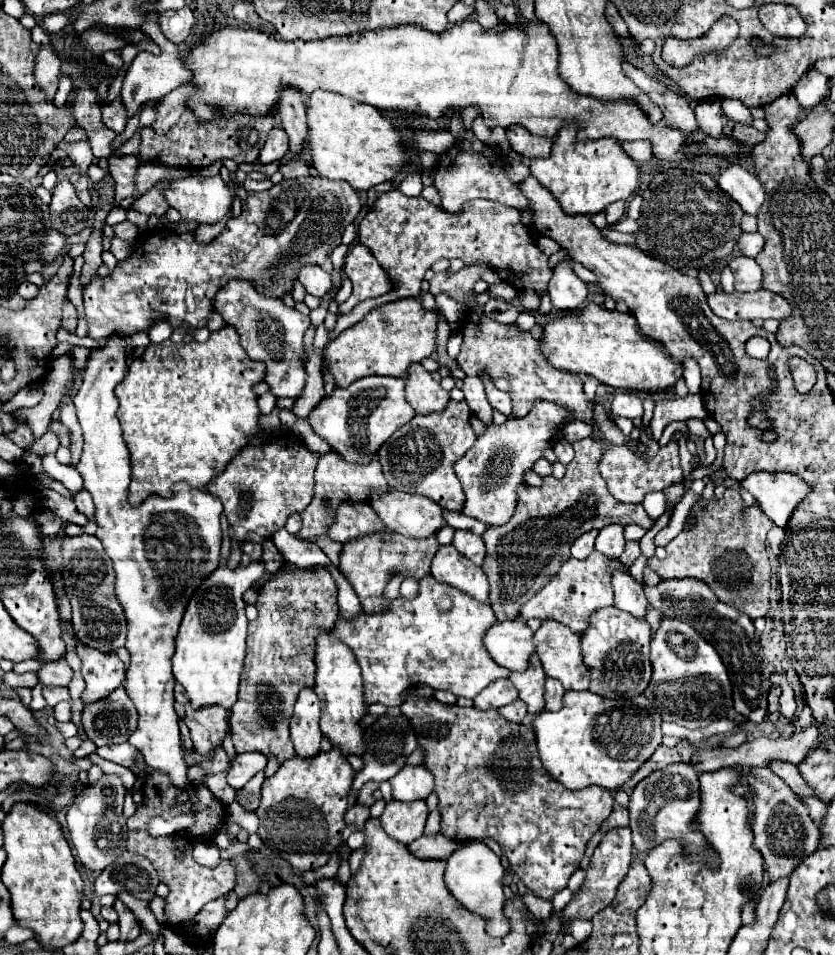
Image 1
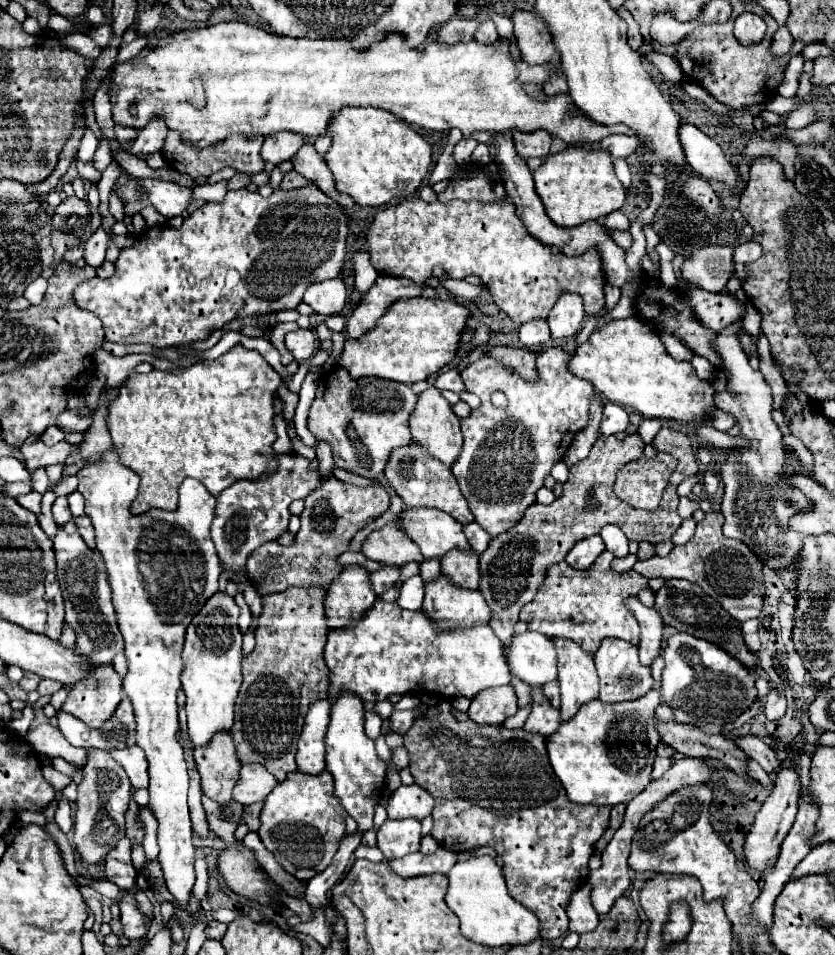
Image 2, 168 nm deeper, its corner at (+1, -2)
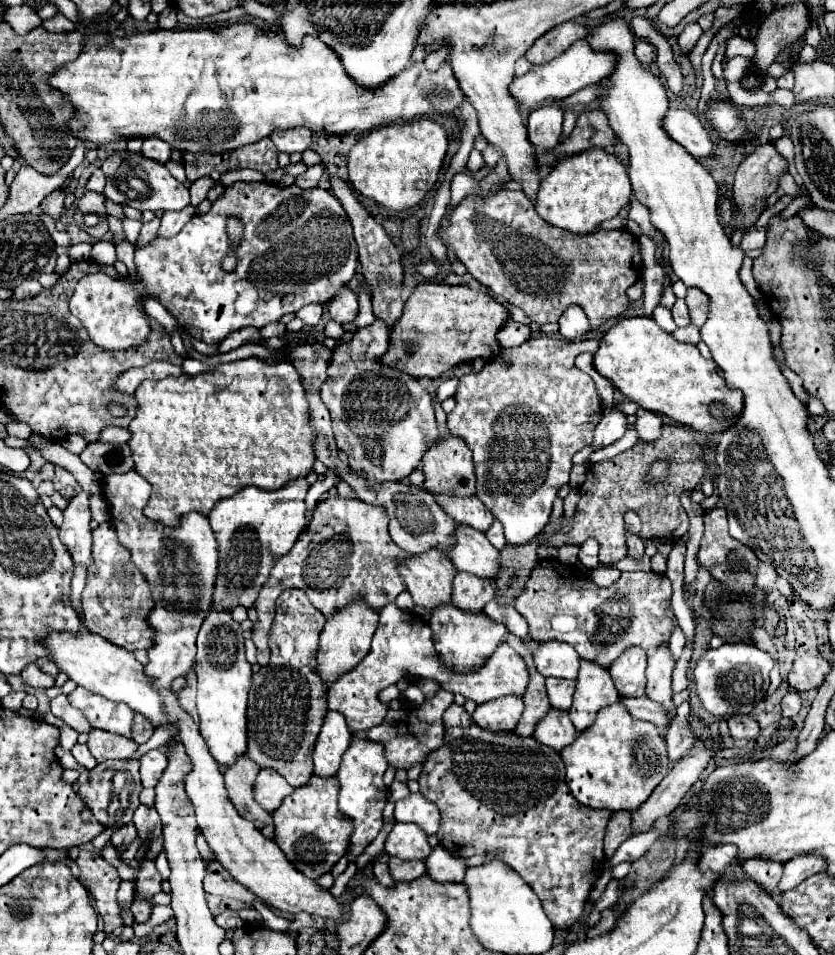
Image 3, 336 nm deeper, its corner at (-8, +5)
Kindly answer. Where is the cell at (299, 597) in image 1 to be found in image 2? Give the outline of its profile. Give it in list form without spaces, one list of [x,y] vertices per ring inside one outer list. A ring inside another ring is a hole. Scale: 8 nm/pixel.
[[[288,588],[286,592],[270,594],[262,598],[260,626],[256,630],[256,648],[242,664],[242,688],[236,700],[236,718],[232,726],[232,740],[242,764],[258,762],[262,764],[278,782],[286,780],[286,774],[296,772],[296,748],[298,738],[308,714],[308,706],[314,700],[328,698],[328,668],[324,662],[326,646],[326,616],[324,616],[324,598],[322,588]]]

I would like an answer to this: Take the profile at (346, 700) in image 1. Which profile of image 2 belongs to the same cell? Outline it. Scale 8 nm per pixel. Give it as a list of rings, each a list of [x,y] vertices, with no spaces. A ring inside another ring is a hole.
[[[342,694],[332,704],[332,720],[326,734],[326,770],[334,776],[334,796],[340,800],[342,808],[348,816],[352,816],[358,824],[360,832],[368,832],[372,828],[374,808],[384,790],[386,764],[378,758],[374,740],[370,740],[364,732],[364,704],[354,694]]]

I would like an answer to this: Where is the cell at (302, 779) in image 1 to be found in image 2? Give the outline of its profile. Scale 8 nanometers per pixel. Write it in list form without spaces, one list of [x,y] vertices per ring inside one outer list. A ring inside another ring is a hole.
[[[292,772],[266,798],[258,836],[288,874],[298,880],[310,880],[330,866],[338,844],[346,834],[344,818],[344,808],[334,800],[334,780],[330,772],[318,776]]]

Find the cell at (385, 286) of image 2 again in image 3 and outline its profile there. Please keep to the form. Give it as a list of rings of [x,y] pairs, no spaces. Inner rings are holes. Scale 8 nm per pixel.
[[[375,319],[367,327],[359,327],[347,343],[337,345],[335,357],[329,363],[329,377],[321,385],[321,399],[331,413],[337,447],[347,453],[349,467],[357,475],[369,481],[399,481],[407,477],[413,469],[417,469],[429,441],[437,439],[437,421],[433,415],[433,403],[431,403],[429,391],[417,379],[405,373],[399,373],[395,369],[381,367],[381,363],[375,359],[367,359],[367,357],[377,357],[377,355],[369,355],[369,351],[365,349],[361,353],[361,345],[363,347],[381,345],[383,341],[389,341],[389,331],[391,331],[389,325],[385,325],[385,321],[379,321],[379,319]]]

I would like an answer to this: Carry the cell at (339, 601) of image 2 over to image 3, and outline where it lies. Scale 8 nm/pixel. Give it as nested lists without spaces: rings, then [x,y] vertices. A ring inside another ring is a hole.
[[[353,599],[349,605],[345,605],[343,609],[337,609],[327,619],[319,641],[319,653],[317,653],[319,675],[327,685],[333,683],[341,673],[347,673],[349,669],[353,669],[361,661],[361,657],[369,653],[371,637],[377,629],[377,619],[379,619],[379,613],[371,609],[363,599]]]

